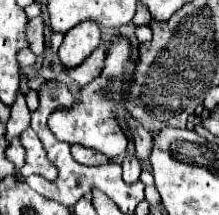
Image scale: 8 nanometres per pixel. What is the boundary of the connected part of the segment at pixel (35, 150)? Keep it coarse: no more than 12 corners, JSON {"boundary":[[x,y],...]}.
{"boundary":[[32,129],[20,135],[26,149],[22,175],[40,173],[54,179],[58,171],[46,161],[46,151]]}

